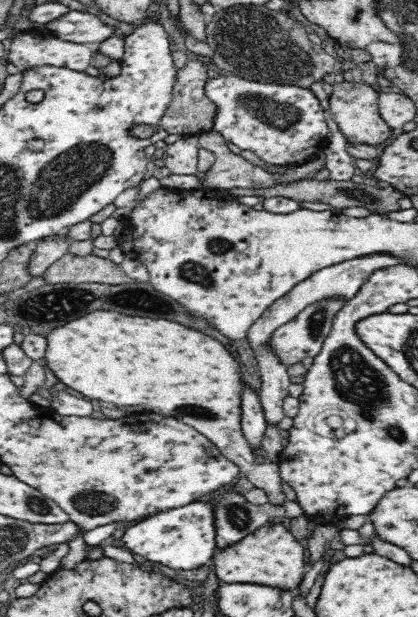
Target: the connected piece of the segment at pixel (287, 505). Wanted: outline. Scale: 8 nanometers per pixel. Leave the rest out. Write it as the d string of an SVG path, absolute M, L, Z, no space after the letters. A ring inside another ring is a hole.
M220 490L214 496L206 500L212 505L214 513L214 529L216 529L216 544L225 547L243 539L244 536L252 534L258 526L266 524L274 517L295 518L303 514L302 509L296 501L285 500L283 503L268 502L263 505L254 505L246 500L245 496L234 490Z

